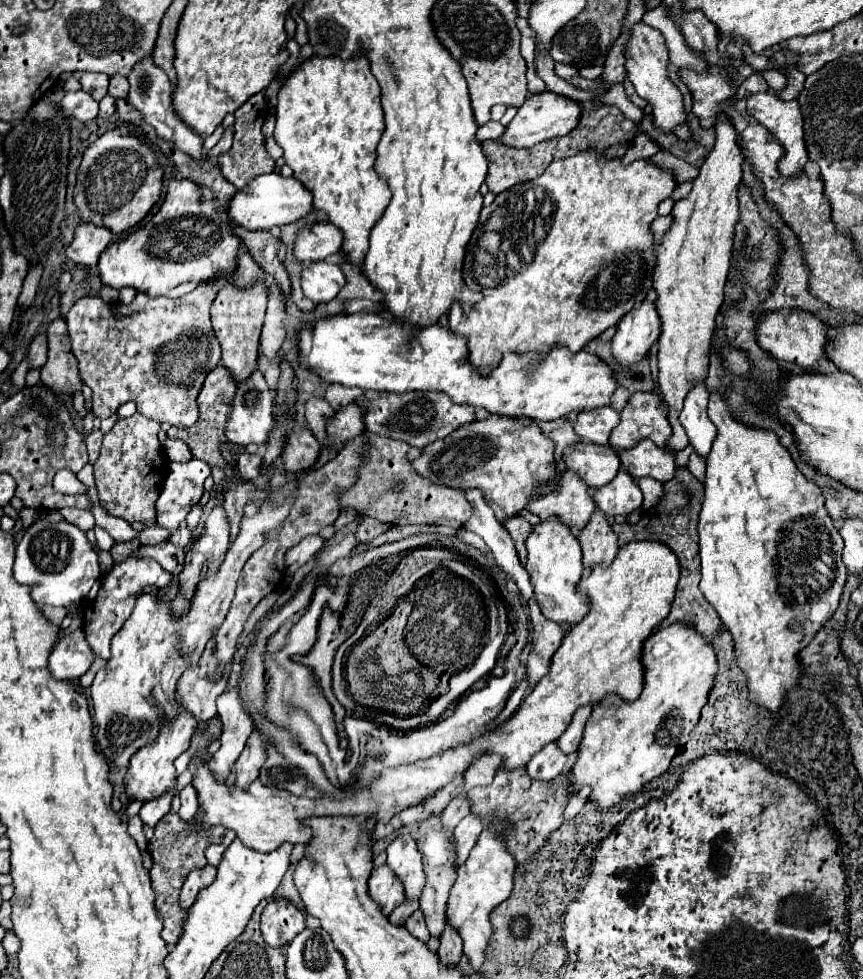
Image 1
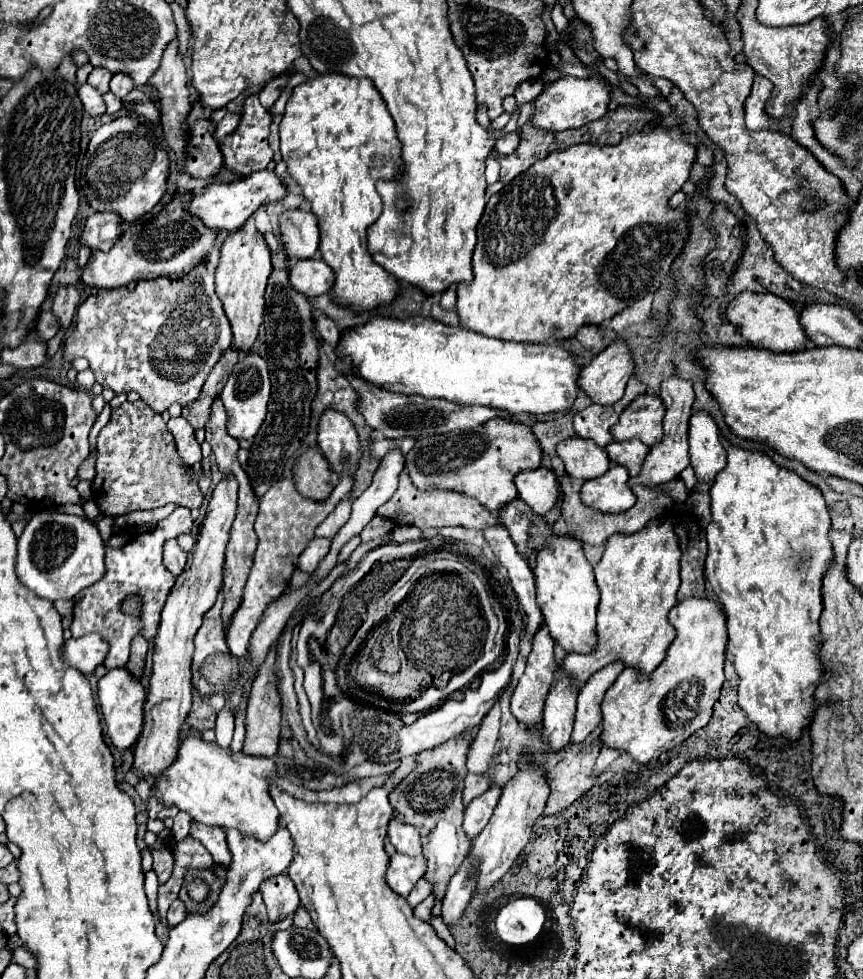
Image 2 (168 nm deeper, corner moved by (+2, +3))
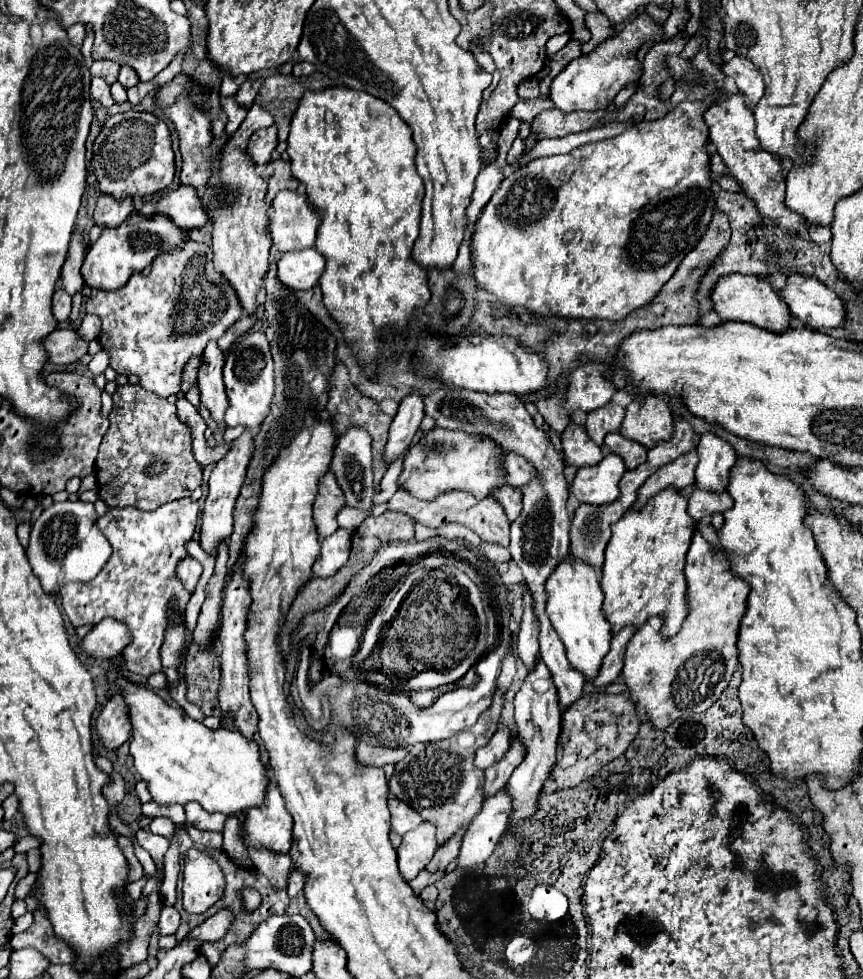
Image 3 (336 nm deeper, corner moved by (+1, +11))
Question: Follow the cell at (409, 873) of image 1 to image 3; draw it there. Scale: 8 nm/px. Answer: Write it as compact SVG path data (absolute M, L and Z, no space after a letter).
M390 796L388 798L388 808L390 808L390 814L392 814L392 830L396 832L396 834L404 834L404 832L408 832L408 830L412 830L412 828L416 828L420 822L422 822L422 818L412 810L412 808L408 808L402 800L398 800L398 798L394 798L394 796Z

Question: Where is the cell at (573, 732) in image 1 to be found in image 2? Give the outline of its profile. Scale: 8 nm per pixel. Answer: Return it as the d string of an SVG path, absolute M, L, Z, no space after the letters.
M609 664L607 668L603 668L603 672L597 672L595 676L591 676L591 680L579 690L571 744L583 742L597 728L601 720L599 700L603 700L603 692L615 682L621 670L623 670L623 664Z

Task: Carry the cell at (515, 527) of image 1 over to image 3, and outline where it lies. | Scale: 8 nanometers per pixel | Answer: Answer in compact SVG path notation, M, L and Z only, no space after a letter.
M504 484L504 486L496 488L496 490L492 492L492 496L504 506L508 520L516 520L516 516L520 514L520 508L522 508L522 504L520 504L520 500L522 500L520 488Z

